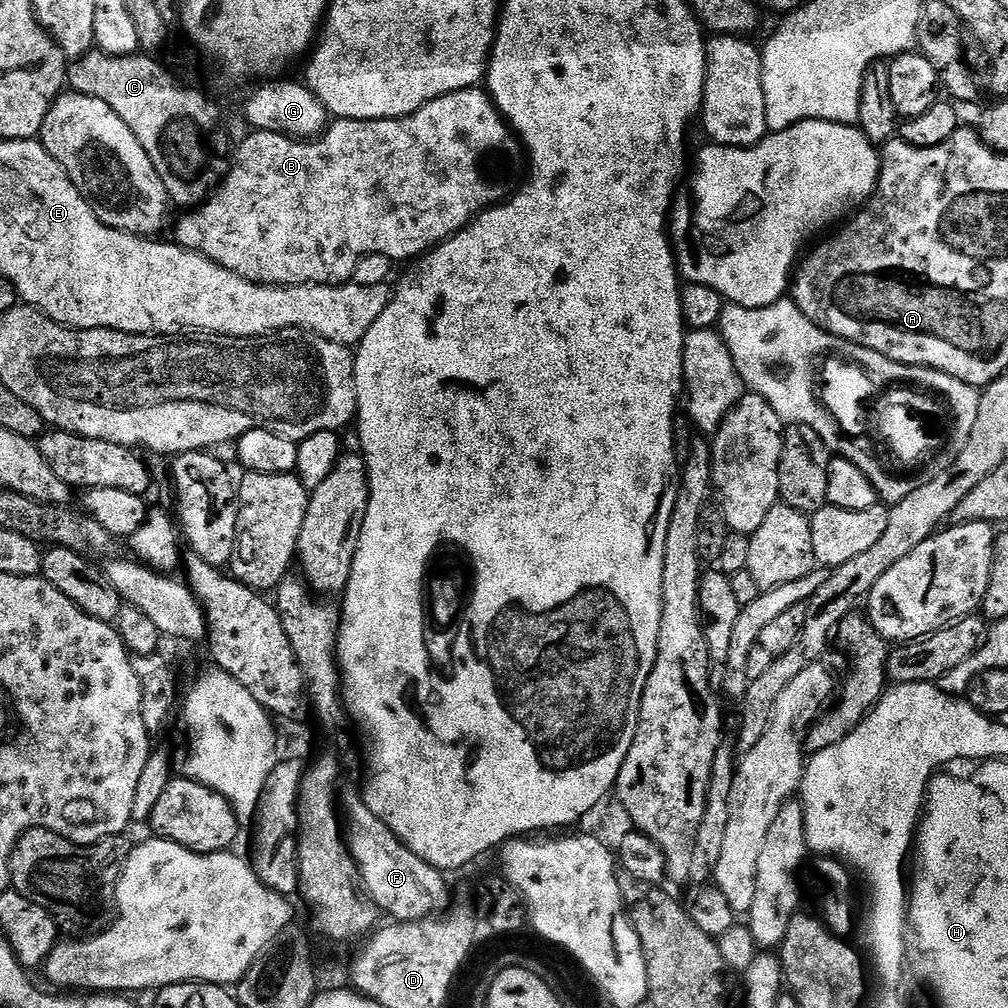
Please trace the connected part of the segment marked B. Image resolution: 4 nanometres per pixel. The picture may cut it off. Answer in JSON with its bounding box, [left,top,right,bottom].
[174,86,522,284]

